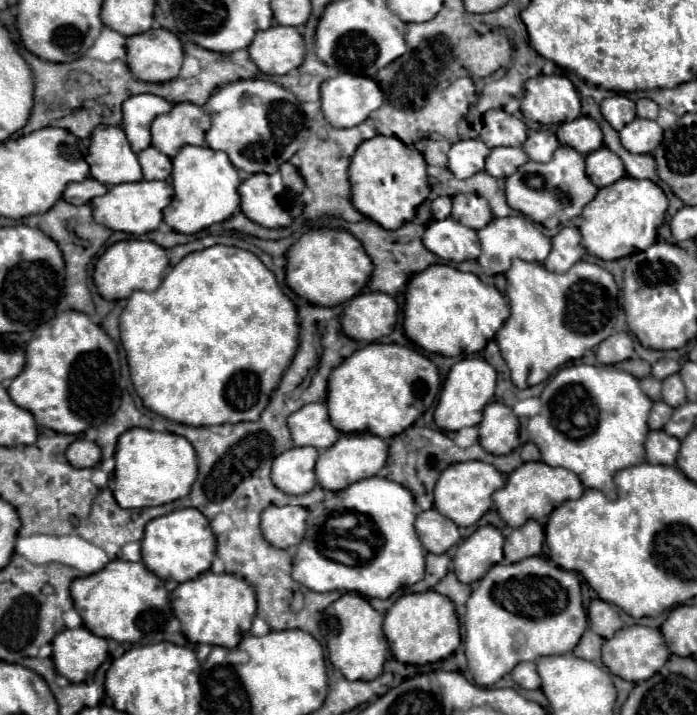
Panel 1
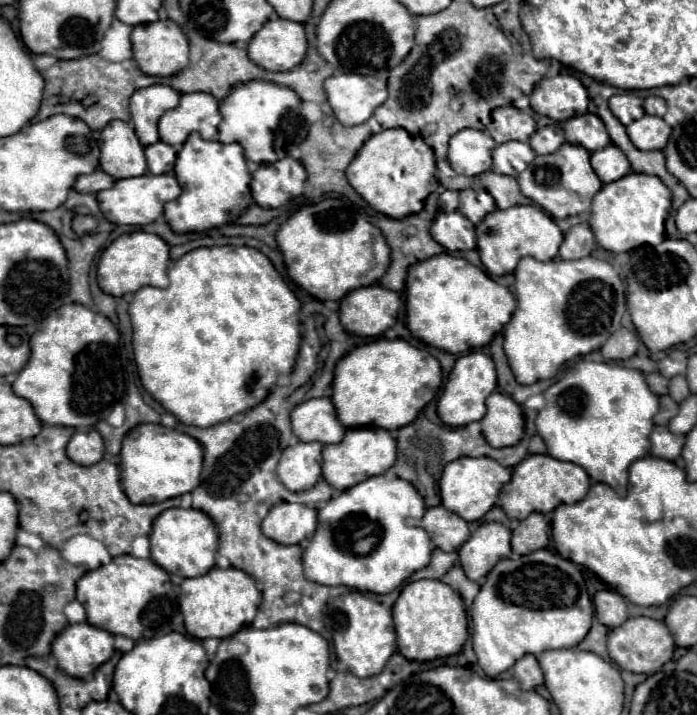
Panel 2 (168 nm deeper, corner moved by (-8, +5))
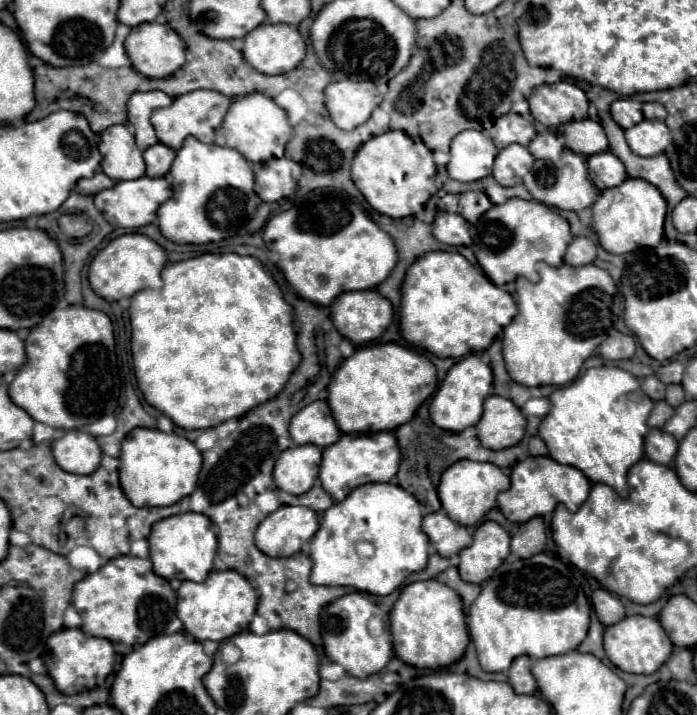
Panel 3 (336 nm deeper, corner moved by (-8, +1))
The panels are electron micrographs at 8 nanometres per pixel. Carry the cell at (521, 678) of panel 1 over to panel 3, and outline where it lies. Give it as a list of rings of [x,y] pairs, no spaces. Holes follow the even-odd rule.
[[[526,655],[518,657],[514,661],[514,665],[510,667],[508,679],[516,693],[536,693],[536,679],[534,679],[530,667],[532,667],[532,659]]]

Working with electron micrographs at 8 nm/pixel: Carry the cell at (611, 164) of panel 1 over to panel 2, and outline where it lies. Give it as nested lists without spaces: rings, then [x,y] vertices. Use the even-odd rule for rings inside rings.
[[[608,145],[606,149],[594,151],[590,155],[590,161],[592,161],[592,169],[598,173],[602,183],[618,181],[620,177],[630,173],[630,163],[616,145]]]

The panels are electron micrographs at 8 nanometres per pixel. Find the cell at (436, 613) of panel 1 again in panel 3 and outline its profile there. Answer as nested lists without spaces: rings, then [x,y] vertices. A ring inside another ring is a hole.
[[[436,579],[416,581],[400,591],[390,611],[390,633],[396,657],[418,669],[452,665],[464,655],[470,643],[460,595]]]

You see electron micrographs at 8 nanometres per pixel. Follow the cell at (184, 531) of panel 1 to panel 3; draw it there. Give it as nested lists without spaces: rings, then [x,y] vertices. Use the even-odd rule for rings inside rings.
[[[180,513],[180,515],[166,517],[152,525],[148,543],[150,543],[150,561],[154,565],[154,573],[158,573],[160,577],[166,577],[166,579],[176,577],[180,581],[186,581],[186,579],[188,581],[204,581],[208,577],[208,573],[212,571],[212,561],[214,561],[214,553],[216,553],[216,533],[206,515],[200,515],[200,513],[184,513],[182,515]]]

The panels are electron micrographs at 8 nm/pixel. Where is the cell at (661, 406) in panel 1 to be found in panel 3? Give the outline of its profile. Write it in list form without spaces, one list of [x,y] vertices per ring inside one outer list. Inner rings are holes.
[[[658,401],[648,417],[648,427],[664,427],[664,423],[674,415],[674,407],[670,407],[666,401]]]

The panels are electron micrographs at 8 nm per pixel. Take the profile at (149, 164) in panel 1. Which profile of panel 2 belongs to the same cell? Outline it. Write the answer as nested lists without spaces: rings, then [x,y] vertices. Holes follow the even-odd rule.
[[[158,141],[154,145],[148,145],[144,149],[146,153],[146,161],[148,161],[148,171],[158,175],[158,173],[170,173],[174,169],[174,161],[176,161],[176,149],[170,147],[164,141]]]

